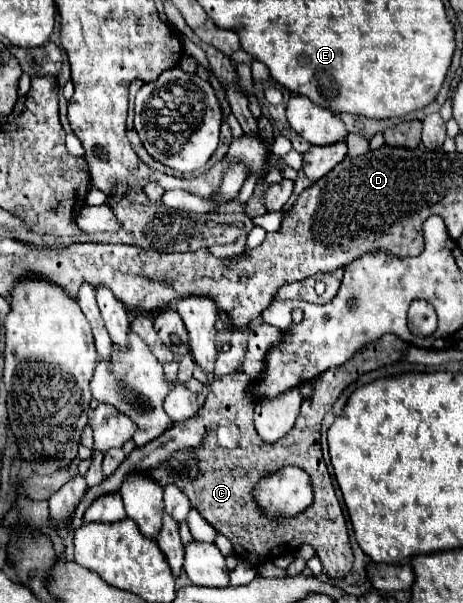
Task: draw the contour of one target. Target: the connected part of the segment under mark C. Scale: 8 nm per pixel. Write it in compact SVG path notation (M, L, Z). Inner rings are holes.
M383 335L381 339L371 341L367 347L357 351L355 357L349 359L343 367L323 371L317 379L311 381L313 395L303 399L301 413L293 429L273 445L265 443L253 427L255 401L247 397L247 385L251 385L253 379L245 379L245 373L241 371L215 377L213 383L209 385L209 395L205 399L205 405L199 409L199 413L193 419L173 423L171 429L167 429L167 433L163 433L159 439L133 449L125 457L123 465L119 465L119 469L111 477L107 477L101 485L91 487L87 491L87 495L81 499L75 511L73 525L81 527L83 511L95 497L117 493L123 477L129 471L139 469L151 473L151 477L159 485L173 483L179 489L183 489L183 493L191 501L191 507L195 507L203 515L203 519L215 527L217 533L223 533L233 543L233 553L243 561L251 565L261 565L271 557L277 559L281 555L295 555L301 543L313 543L325 573L333 579L343 579L353 565L353 551L349 545L349 535L347 535L341 505L335 497L329 471L321 457L321 445L319 445L321 421L349 383L353 383L359 375L367 371L379 369L387 363L401 361L407 349L409 345L397 335ZM287 465L297 465L309 473L315 499L305 513L299 513L295 517L267 517L257 507L253 491L263 477L269 477L271 473Z

